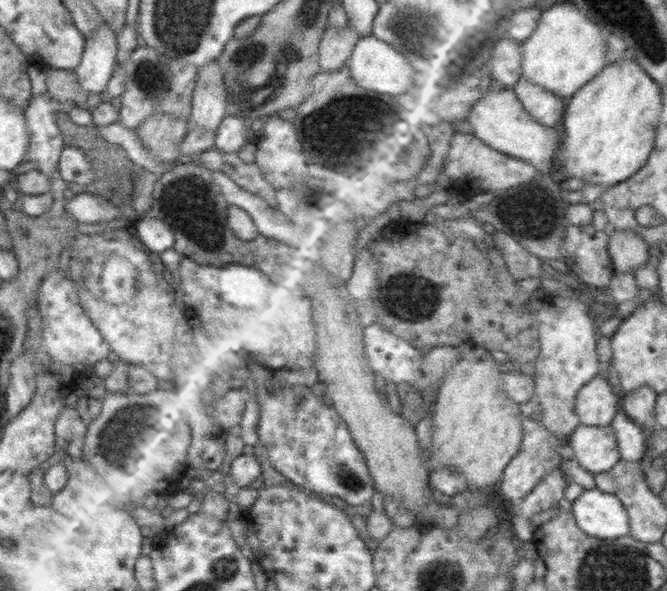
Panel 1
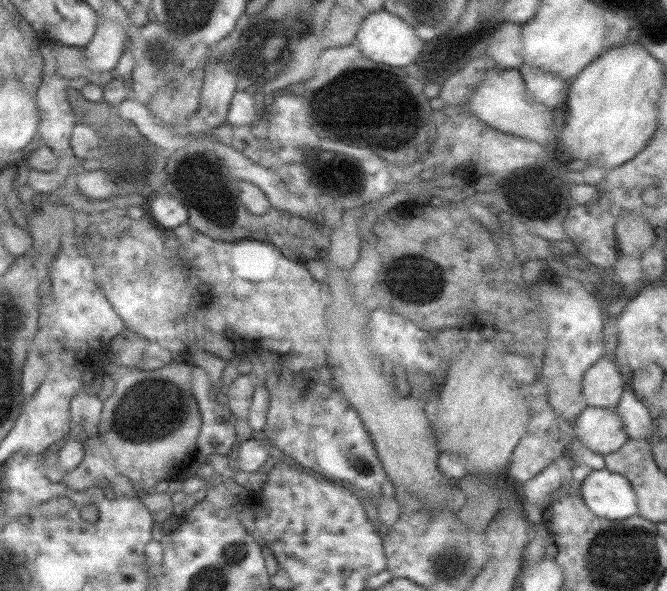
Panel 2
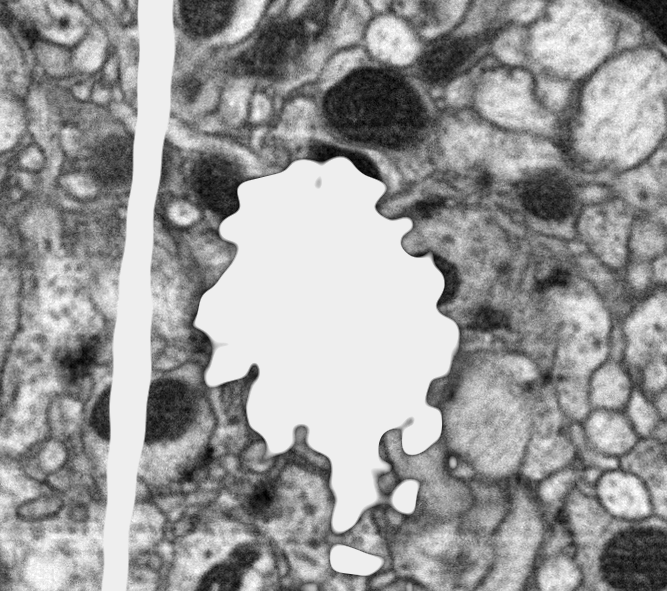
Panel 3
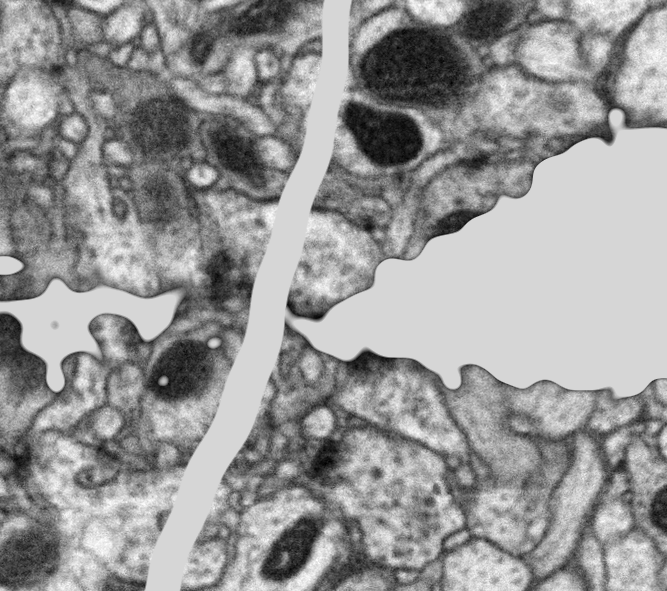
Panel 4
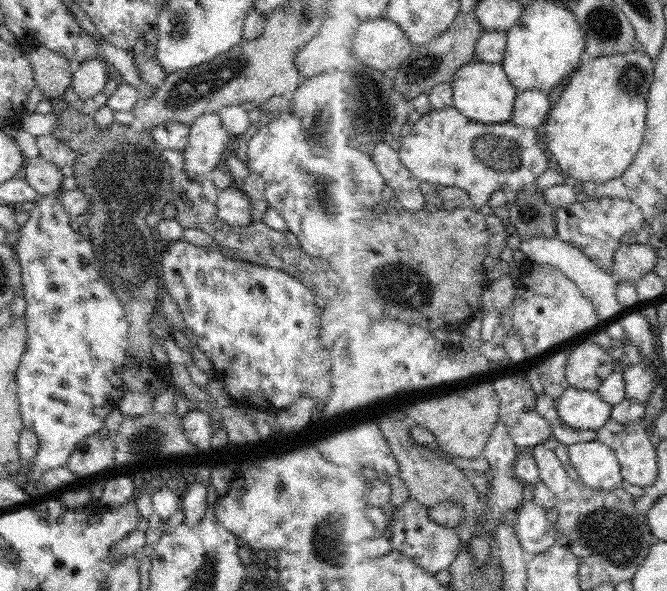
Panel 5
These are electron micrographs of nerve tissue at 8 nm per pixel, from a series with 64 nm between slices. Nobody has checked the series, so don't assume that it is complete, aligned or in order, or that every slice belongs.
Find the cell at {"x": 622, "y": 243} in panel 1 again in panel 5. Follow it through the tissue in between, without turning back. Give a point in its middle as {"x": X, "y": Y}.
{"x": 631, "y": 261}

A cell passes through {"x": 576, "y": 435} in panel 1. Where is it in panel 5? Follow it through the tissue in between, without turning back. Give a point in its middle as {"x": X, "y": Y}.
{"x": 582, "y": 409}

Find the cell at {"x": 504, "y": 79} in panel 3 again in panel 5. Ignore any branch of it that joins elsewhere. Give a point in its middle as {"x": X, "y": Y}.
{"x": 483, "y": 92}

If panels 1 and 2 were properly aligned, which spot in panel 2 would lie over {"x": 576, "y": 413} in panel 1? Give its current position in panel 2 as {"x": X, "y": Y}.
{"x": 585, "y": 393}

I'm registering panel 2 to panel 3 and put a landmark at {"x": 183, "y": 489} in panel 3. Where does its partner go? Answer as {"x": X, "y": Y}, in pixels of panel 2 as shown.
{"x": 170, "y": 489}

